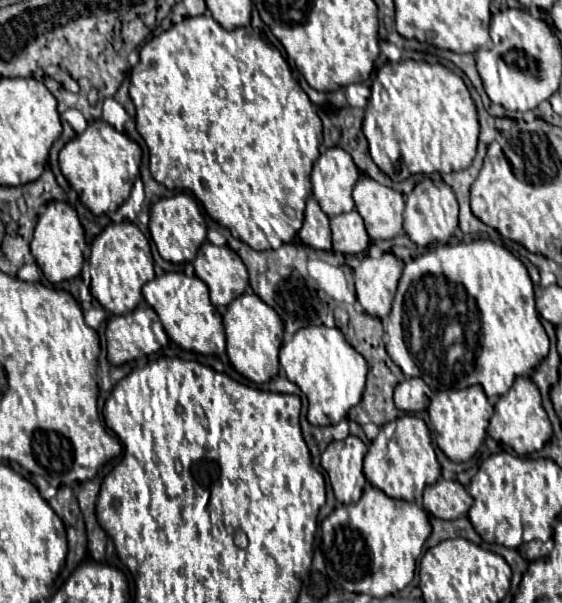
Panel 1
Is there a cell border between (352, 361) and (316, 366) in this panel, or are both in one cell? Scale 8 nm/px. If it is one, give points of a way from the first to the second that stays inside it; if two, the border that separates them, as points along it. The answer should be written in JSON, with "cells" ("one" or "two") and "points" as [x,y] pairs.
{"cells":"one","points":[[326,366]]}

